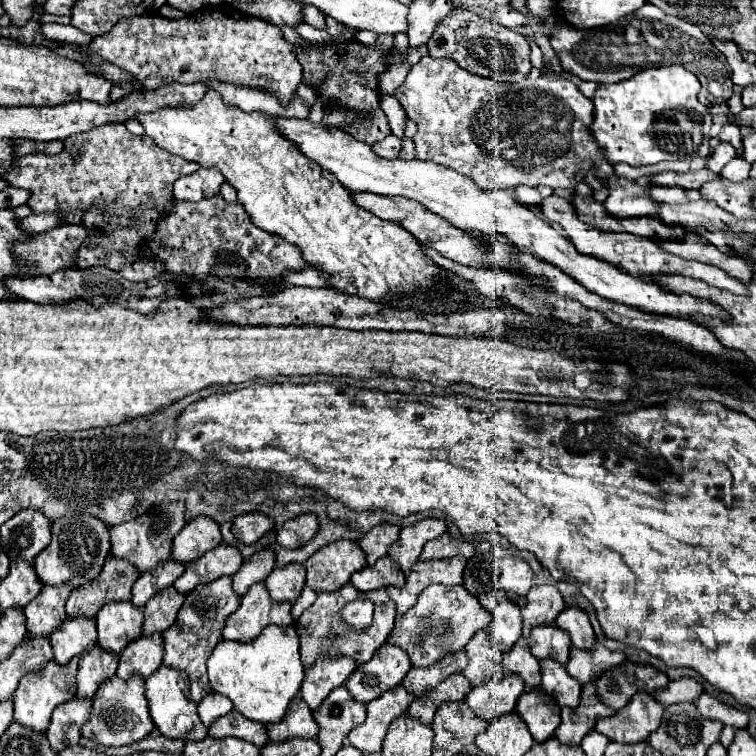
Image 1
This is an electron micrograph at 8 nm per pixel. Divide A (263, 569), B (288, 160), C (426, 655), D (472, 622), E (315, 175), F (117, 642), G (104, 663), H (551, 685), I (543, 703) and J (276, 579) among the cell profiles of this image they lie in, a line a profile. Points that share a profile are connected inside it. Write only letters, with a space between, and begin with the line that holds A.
A
B E
C D
F
G
H
I
J

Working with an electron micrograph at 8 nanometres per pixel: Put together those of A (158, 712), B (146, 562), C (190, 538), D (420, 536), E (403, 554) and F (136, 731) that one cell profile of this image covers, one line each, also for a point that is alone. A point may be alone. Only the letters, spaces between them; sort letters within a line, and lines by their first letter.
A
B
C
D E
F

